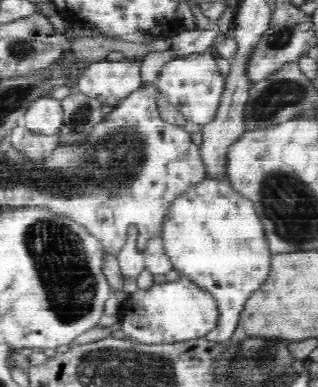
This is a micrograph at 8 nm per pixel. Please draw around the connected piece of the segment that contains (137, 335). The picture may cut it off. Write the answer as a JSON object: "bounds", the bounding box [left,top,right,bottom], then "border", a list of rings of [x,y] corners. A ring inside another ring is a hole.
{"bounds":[119,277,222,343],"border":[[[184,277],[177,281],[161,280],[148,290],[138,290],[122,302],[119,315],[123,317],[121,329],[129,334],[129,339],[143,343],[197,339],[214,331],[222,321],[222,311],[215,297]]]}

